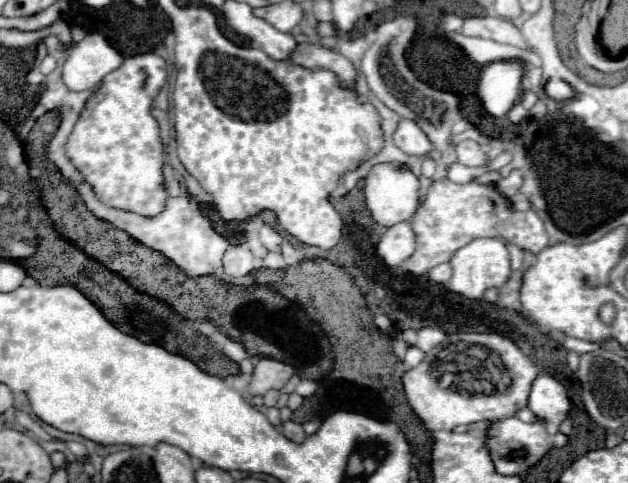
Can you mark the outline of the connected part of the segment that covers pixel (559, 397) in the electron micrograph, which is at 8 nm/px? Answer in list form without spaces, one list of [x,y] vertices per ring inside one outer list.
[[[545,373],[535,379],[529,395],[529,409],[551,435],[559,431],[559,425],[565,421],[569,407],[569,397],[557,379]]]

